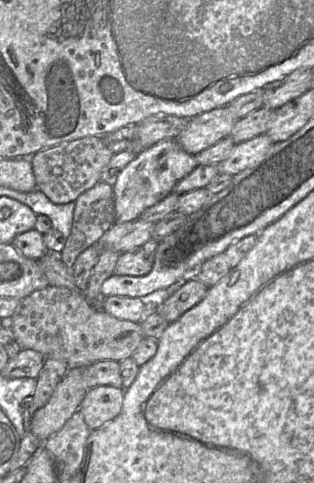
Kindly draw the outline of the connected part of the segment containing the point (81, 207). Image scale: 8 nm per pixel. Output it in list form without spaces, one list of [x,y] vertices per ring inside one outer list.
[[[99,181],[75,201],[72,228],[60,258],[72,271],[77,257],[115,223],[113,186]]]

